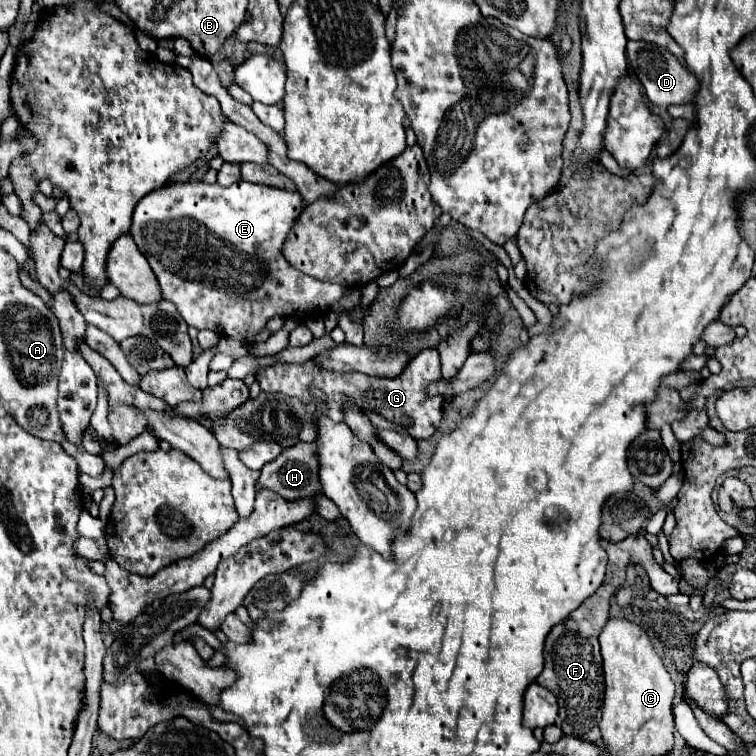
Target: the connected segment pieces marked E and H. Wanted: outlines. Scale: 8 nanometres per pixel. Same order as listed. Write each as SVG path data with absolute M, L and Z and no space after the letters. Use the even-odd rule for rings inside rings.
M245 180L227 188L205 182L175 182L149 192L139 200L133 212L131 236L161 282L163 298L177 306L189 326L195 326L197 330L209 328L243 344L251 344L253 336L265 328L269 318L323 316L349 292L347 288L341 292L341 286L319 282L295 270L285 256L281 256L283 242L301 210L303 198L297 190L281 190Z
M299 442L285 448L275 462L263 466L255 488L269 488L283 500L301 500L319 492L315 446Z

